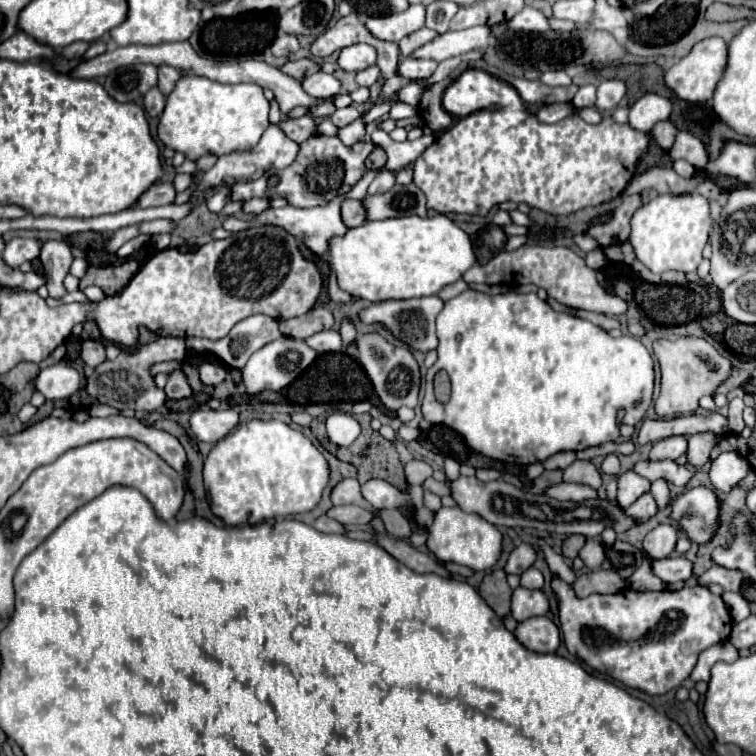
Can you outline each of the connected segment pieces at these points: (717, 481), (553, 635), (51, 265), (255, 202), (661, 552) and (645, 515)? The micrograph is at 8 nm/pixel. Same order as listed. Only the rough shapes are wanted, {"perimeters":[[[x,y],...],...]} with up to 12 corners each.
{"perimeters":[[[735,452],[713,460],[711,480],[721,492],[735,488]],[[547,616],[521,622],[515,636],[525,648],[551,654],[561,644]],[[45,242],[41,262],[53,298],[65,294],[63,278],[73,262],[71,246]],[[253,198],[243,204],[243,212],[261,214],[271,204],[267,198]],[[659,524],[645,536],[651,558],[667,558],[675,550],[675,528]],[[643,494],[635,504],[623,508],[635,524],[643,524],[657,514],[651,494]]]}

